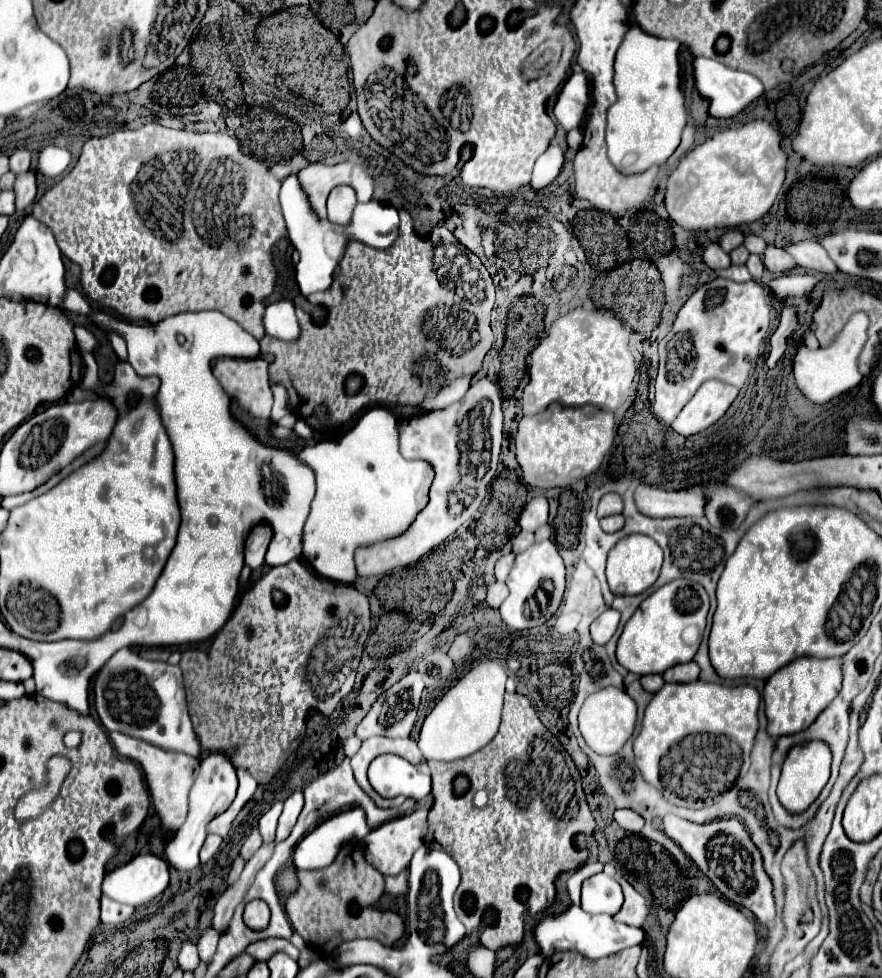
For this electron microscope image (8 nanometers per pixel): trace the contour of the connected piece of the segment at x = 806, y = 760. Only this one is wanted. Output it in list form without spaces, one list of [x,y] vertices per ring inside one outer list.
[[[806,741],[800,747],[792,747],[786,755],[786,761],[782,765],[782,775],[778,781],[780,803],[792,813],[804,811],[826,785],[830,777],[830,763],[832,763],[832,751],[824,741]]]

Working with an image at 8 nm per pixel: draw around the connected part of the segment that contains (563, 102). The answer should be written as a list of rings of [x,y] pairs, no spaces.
[[[572,73],[568,77],[568,81],[564,83],[564,87],[556,99],[556,105],[554,105],[554,117],[564,131],[576,129],[576,109],[586,107],[586,103],[588,103],[586,75]]]

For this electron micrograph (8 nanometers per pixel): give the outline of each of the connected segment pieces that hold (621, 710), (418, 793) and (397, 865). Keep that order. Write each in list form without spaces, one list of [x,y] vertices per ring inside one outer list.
[[[606,687],[596,693],[592,693],[578,715],[578,725],[582,731],[582,737],[586,739],[588,747],[600,755],[616,755],[624,743],[632,737],[636,727],[636,703],[634,699],[616,687]]]
[[[392,753],[378,755],[370,763],[368,779],[382,797],[406,795],[420,801],[430,793],[430,777],[418,773],[412,763]]]
[[[416,809],[414,813],[410,815],[404,815],[404,817],[396,817],[376,829],[370,831],[370,835],[366,835],[364,843],[364,855],[366,855],[366,861],[370,865],[374,865],[382,875],[400,875],[408,865],[410,865],[410,859],[414,855],[414,851],[418,847],[422,847],[424,843],[424,835],[426,835],[426,815],[428,811],[426,809]]]

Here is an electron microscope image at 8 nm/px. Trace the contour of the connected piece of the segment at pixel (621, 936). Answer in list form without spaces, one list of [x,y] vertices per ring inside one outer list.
[[[570,905],[558,915],[542,917],[534,929],[534,939],[544,957],[550,957],[554,951],[577,951],[584,957],[596,960],[618,953],[632,945],[642,945],[644,931],[638,927],[630,927],[612,919],[612,915],[586,915],[578,905]]]

